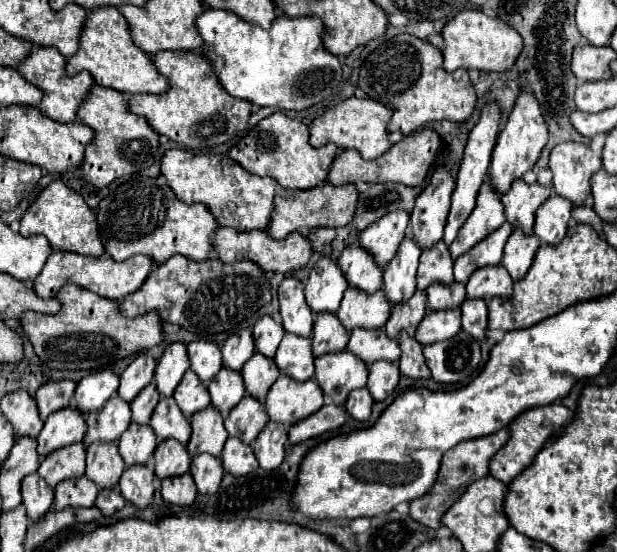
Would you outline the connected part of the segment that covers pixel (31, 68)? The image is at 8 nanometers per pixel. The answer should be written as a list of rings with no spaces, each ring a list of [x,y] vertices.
[[[34,48],[32,54],[20,64],[20,74],[30,84],[34,84],[34,86],[38,86],[38,88],[44,90],[44,98],[38,104],[40,112],[46,114],[46,116],[50,116],[52,120],[64,122],[64,124],[78,122],[76,110],[84,102],[84,96],[88,96],[88,92],[96,84],[92,80],[90,72],[80,72],[76,76],[68,76],[66,74],[66,56],[62,56],[60,52],[56,52],[56,48]]]

